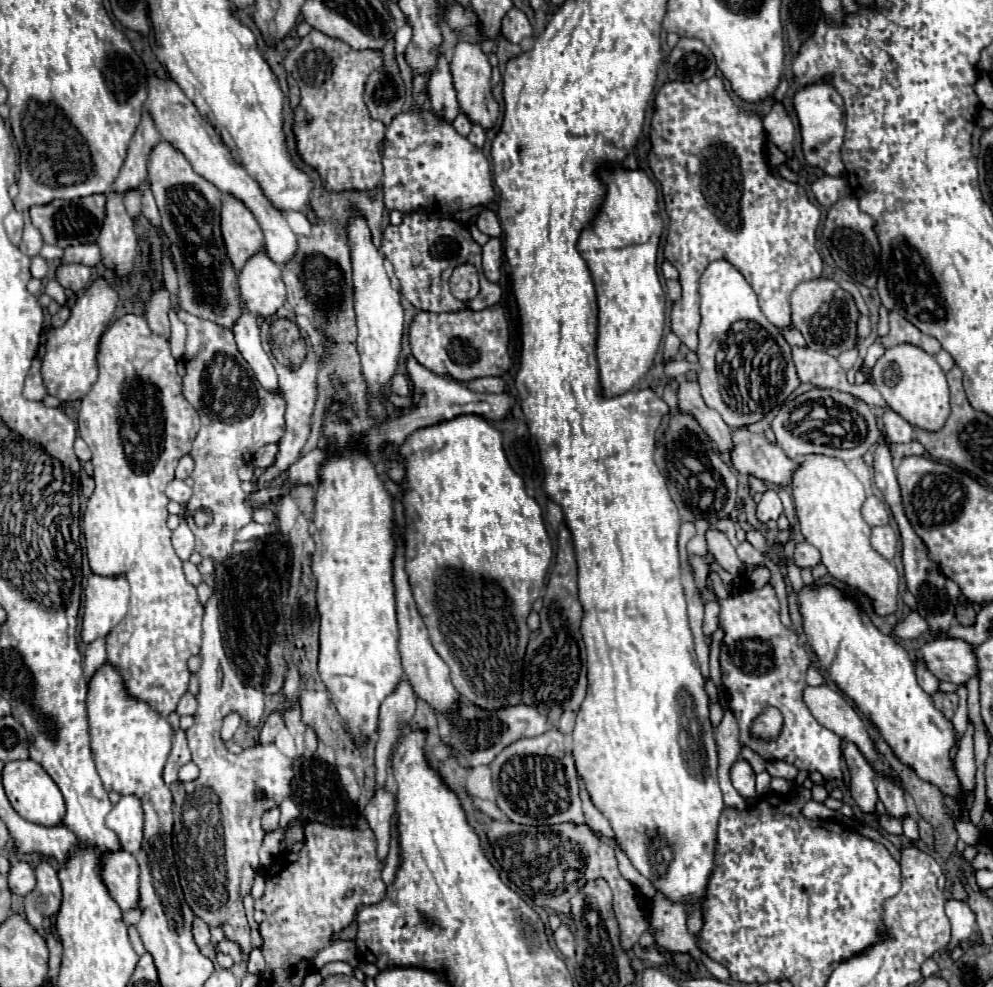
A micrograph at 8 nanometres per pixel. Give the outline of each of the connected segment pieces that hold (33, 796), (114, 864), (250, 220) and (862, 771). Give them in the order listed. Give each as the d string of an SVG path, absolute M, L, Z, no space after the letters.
M31 758L27 760L13 760L7 762L3 768L3 788L5 794L15 808L19 816L23 816L29 822L41 824L41 826L57 826L61 824L61 818L65 814L65 802L57 788L57 784L51 780L51 776Z
M125 850L107 854L103 858L101 876L111 896L123 912L137 908L139 904L139 866L135 856Z
M227 196L227 202L221 210L221 234L223 244L227 246L227 258L231 258L231 266L235 266L237 276L251 256L265 250L263 232L257 220L233 196Z
M847 744L843 750L843 758L849 766L851 774L851 796L859 804L863 812L873 812L877 802L877 790L875 790L875 770L869 766L869 762L863 758L859 748L855 744Z

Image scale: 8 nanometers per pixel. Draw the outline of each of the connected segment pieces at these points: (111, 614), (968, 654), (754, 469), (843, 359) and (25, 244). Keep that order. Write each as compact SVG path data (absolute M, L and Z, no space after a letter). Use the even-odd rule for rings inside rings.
M91 574L85 586L85 614L81 636L85 642L93 642L99 636L107 636L127 614L129 586L127 578L103 578Z
M937 638L915 650L915 660L923 662L931 674L943 682L965 684L977 672L975 650L965 640Z
M747 428L733 430L731 438L733 448L729 458L739 474L761 478L765 484L779 488L791 484L791 478L801 462L787 458L781 446L771 444L763 434L753 434Z
M855 344L851 350L845 350L843 354L839 354L837 360L839 360L839 364L841 364L843 370L853 368L853 364L855 364L855 360L857 360L857 344Z
M27 218L27 224L25 224L25 230L23 230L23 240L19 244L19 250L23 254L27 254L27 256L37 256L39 250L41 250L41 246L43 246L41 234L39 234L39 230Z

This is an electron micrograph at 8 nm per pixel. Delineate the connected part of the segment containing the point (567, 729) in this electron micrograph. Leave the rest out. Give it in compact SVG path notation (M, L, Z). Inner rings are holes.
M567 710L567 712L563 712L561 714L561 718L559 718L559 730L563 732L563 734L571 734L573 732L573 726L575 726L575 718L577 718L577 712L575 710Z

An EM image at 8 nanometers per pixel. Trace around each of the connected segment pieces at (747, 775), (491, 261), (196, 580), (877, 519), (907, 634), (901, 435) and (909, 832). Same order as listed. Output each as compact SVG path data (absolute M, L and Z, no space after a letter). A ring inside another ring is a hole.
M737 760L731 766L731 782L743 798L755 798L755 772L745 760Z
M491 238L483 246L483 272L489 282L497 282L501 276L501 240Z
M185 562L185 564L183 564L183 570L185 570L185 576L187 576L187 580L189 580L193 586L199 586L199 584L203 582L203 576L199 574L199 570L197 570L197 566L195 566L195 564L191 564L191 562Z
M869 496L863 504L863 510L861 510L865 522L869 526L887 526L889 524L889 510L887 510L887 504L877 498L877 496Z
M911 612L901 624L897 624L893 628L891 634L897 638L903 638L903 640L911 640L911 638L921 636L923 632L929 632L929 630L931 630L929 622L925 618L921 618L917 612Z
M885 410L885 414L883 414L883 428L885 428L885 436L887 436L887 440L891 444L911 442L913 440L913 426L907 420L903 420L893 410Z
M909 816L903 820L903 830L905 830L905 836L913 842L913 844L919 844L919 834L917 834L917 822L911 820Z

